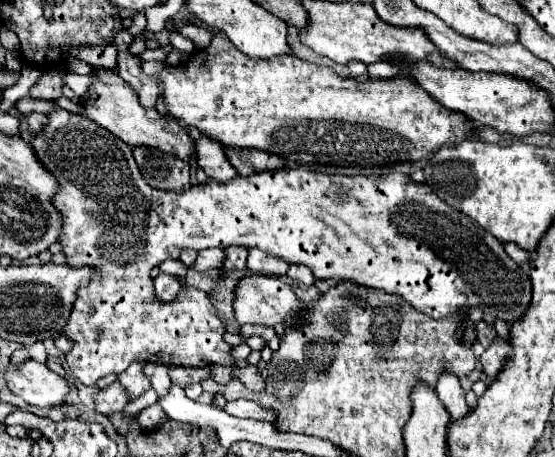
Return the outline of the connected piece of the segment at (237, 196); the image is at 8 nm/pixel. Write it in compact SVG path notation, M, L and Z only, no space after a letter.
M58 109L54 113L48 115L50 123L46 125L46 129L42 133L36 135L36 139L32 139L32 147L36 151L36 155L40 155L40 161L48 167L48 171L52 171L52 175L56 175L58 183L60 183L60 191L54 199L56 209L62 213L64 225L62 225L62 235L60 235L60 243L62 243L62 251L68 255L68 265L92 265L92 267L100 267L100 271L104 271L104 275L100 275L100 279L92 281L86 289L78 291L78 299L74 303L68 327L64 327L64 335L70 337L74 341L74 347L66 353L66 363L72 371L72 375L82 381L84 385L96 385L96 381L104 375L110 373L122 373L130 363L134 361L142 361L142 363L160 363L160 365L180 365L180 367L206 367L212 363L218 365L232 365L232 357L230 357L230 345L224 343L222 335L224 335L224 323L218 317L212 299L208 294L190 285L182 287L172 303L156 303L156 295L153 287L153 280L150 276L150 269L154 265L160 265L164 259L178 259L180 251L186 247L192 247L196 251L202 249L212 249L212 247L228 247L228 245L242 245L242 247L258 247L262 251L266 251L268 255L280 257L286 263L304 263L316 279L342 279L342 281L354 281L372 289L380 289L386 293L396 293L402 295L404 301L408 301L414 309L422 311L424 315L432 317L432 319L442 319L448 315L456 315L456 313L466 313L468 309L480 309L482 313L494 313L496 319L502 319L508 325L514 325L516 321L520 321L524 317L524 313L528 311L530 303L532 303L532 281L530 277L520 269L520 265L516 261L512 261L502 243L492 237L488 231L484 231L474 219L470 219L468 215L448 207L436 193L430 191L430 187L426 183L414 183L408 175L404 173L392 173L392 175L384 175L384 177L340 177L340 175L322 175L322 173L314 173L308 167L292 167L288 171L276 171L276 173L262 173L262 175L250 175L250 177L236 177L230 179L228 183L216 183L216 181L208 181L206 185L194 185L186 191L158 191L152 189L140 175L138 165L134 161L132 155L132 147L128 147L126 143L120 143L120 139L116 139L116 135L112 135L110 131L104 131L102 127L96 127L96 123L92 123L92 119L86 119L82 115L72 115L64 109Z

